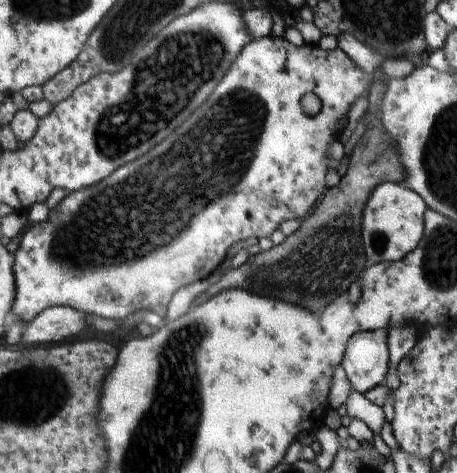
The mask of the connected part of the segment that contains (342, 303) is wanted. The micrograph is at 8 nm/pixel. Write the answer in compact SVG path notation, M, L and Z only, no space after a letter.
M343 294L335 302L331 302L321 316L321 322L325 326L323 332L327 332L331 338L331 364L336 367L342 362L348 340L361 331L354 315L356 304L349 301L347 294Z

